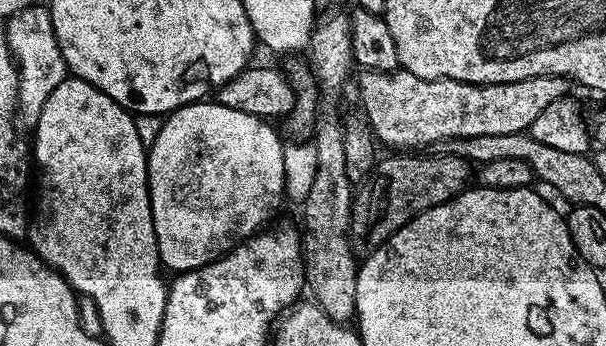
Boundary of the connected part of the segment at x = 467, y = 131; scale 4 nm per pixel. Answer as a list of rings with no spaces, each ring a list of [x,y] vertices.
[[[403,69],[391,72],[375,72],[361,70],[361,79],[357,82],[357,90],[361,93],[363,117],[373,129],[374,139],[382,147],[394,146],[397,152],[417,152],[422,148],[433,148],[438,144],[452,142],[459,138],[474,138],[475,136],[507,136],[508,134],[523,134],[528,131],[536,118],[555,100],[566,97],[566,79],[559,74],[547,76],[531,76],[527,80],[515,80],[507,84],[487,84],[476,86],[470,82],[460,82],[444,78],[443,80],[423,80]]]

